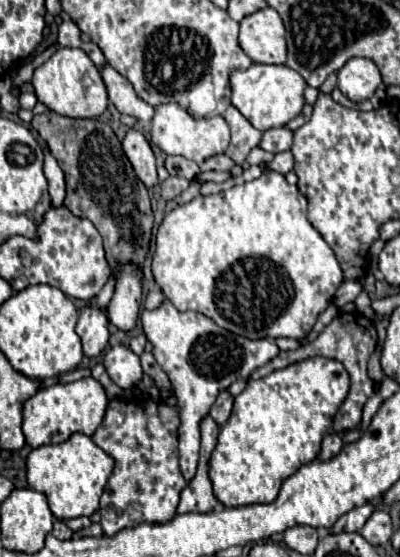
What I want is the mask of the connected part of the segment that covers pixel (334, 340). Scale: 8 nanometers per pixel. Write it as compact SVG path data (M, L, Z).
M339 312L333 318L333 322L329 326L325 326L325 330L317 336L315 342L303 344L297 350L279 352L271 362L267 362L259 370L255 370L251 378L263 378L263 376L275 372L279 368L287 368L293 362L301 362L301 360L307 360L307 358L313 358L313 356L325 356L325 358L335 358L335 360L343 362L343 366L347 368L347 372L351 376L351 390L349 390L349 396L345 398L345 402L341 404L339 412L333 418L333 430L337 434L343 434L343 432L355 428L361 422L361 412L363 412L363 406L365 406L367 398L371 398L378 392L380 385L375 384L370 379L367 370L369 356L375 350L375 344L377 344L377 330L375 330L375 324L369 318L365 318L361 312Z

